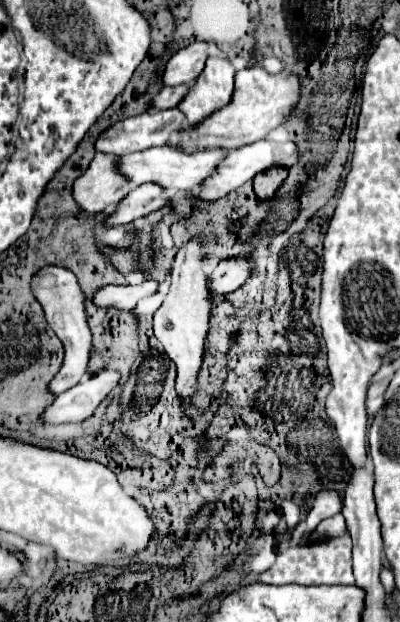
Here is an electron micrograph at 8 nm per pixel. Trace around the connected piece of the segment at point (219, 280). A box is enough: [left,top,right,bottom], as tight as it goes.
[210,258,248,298]

